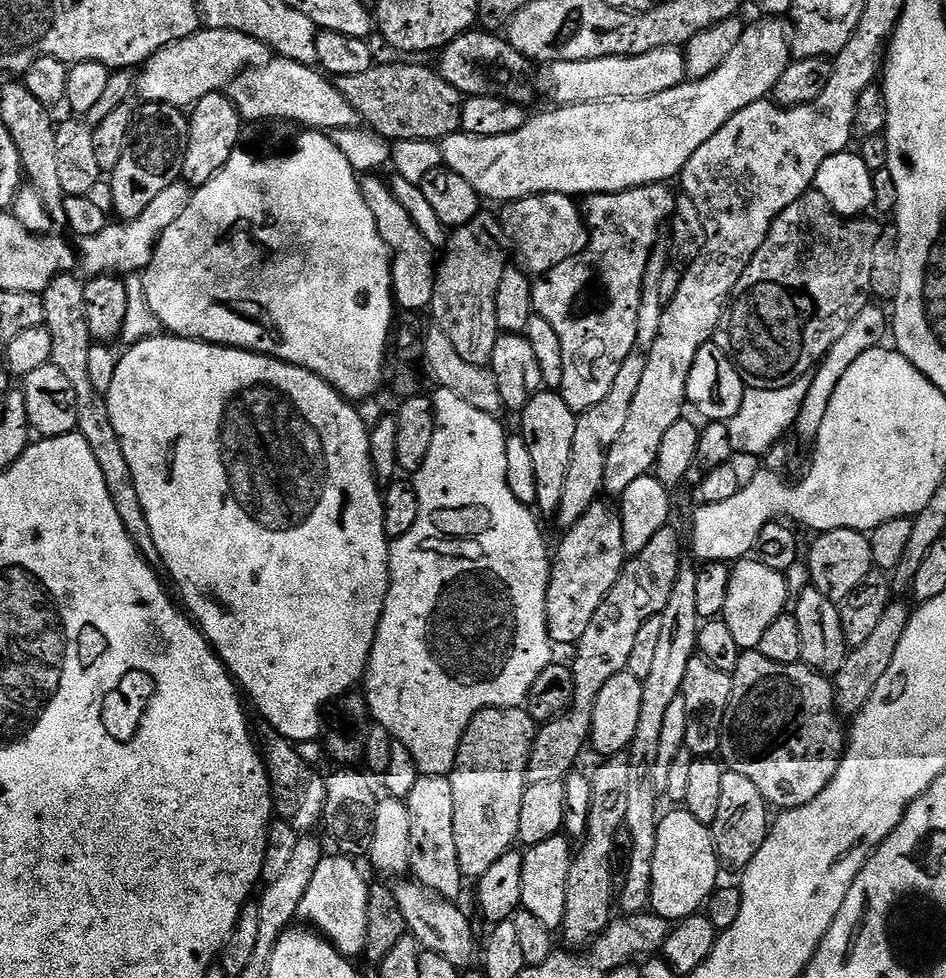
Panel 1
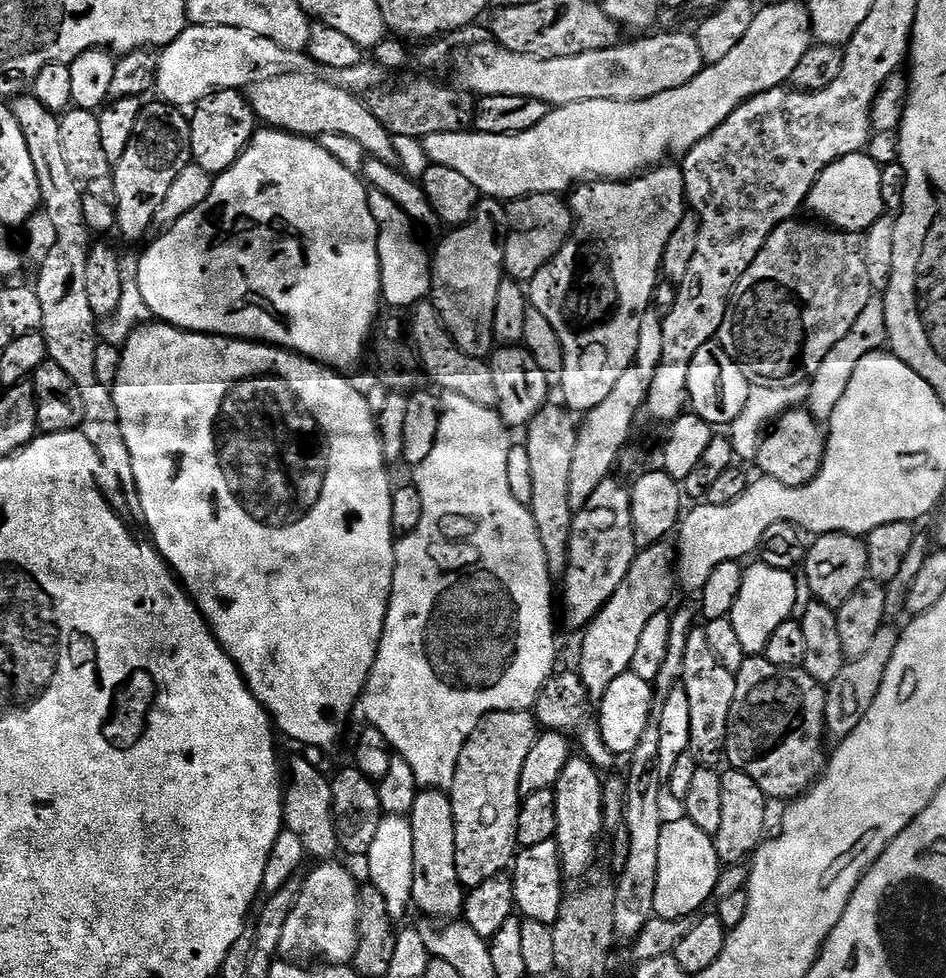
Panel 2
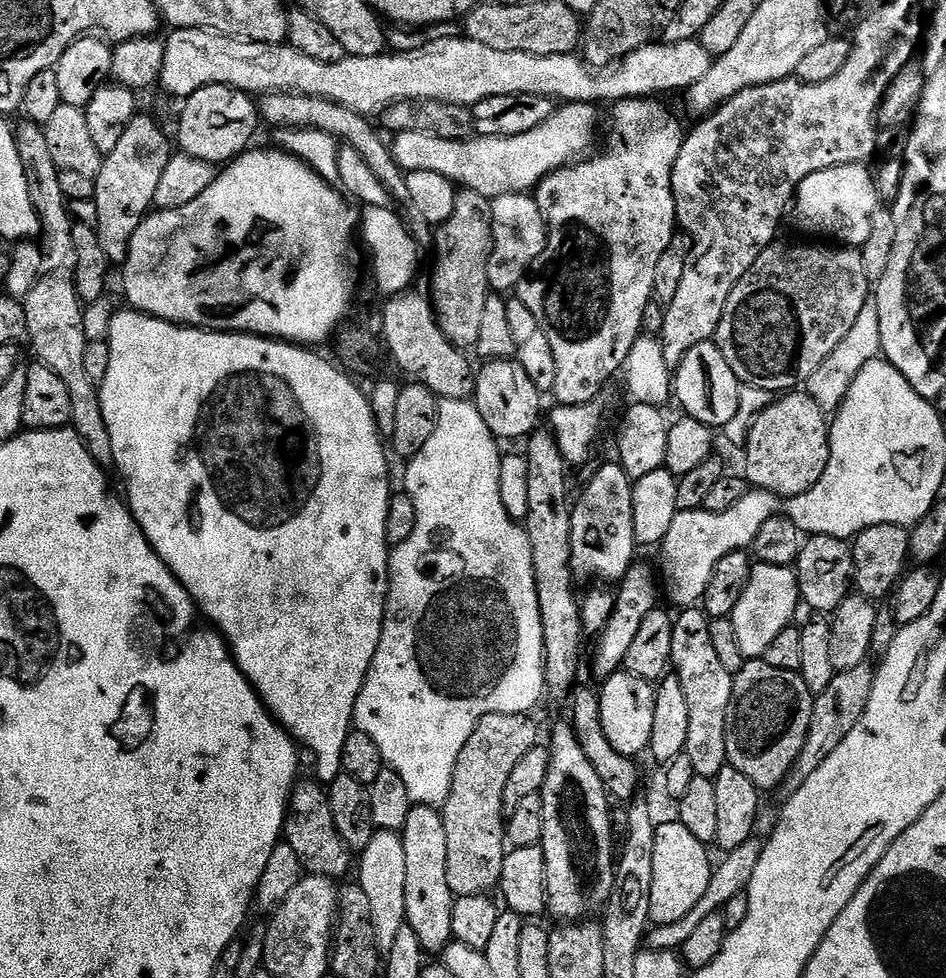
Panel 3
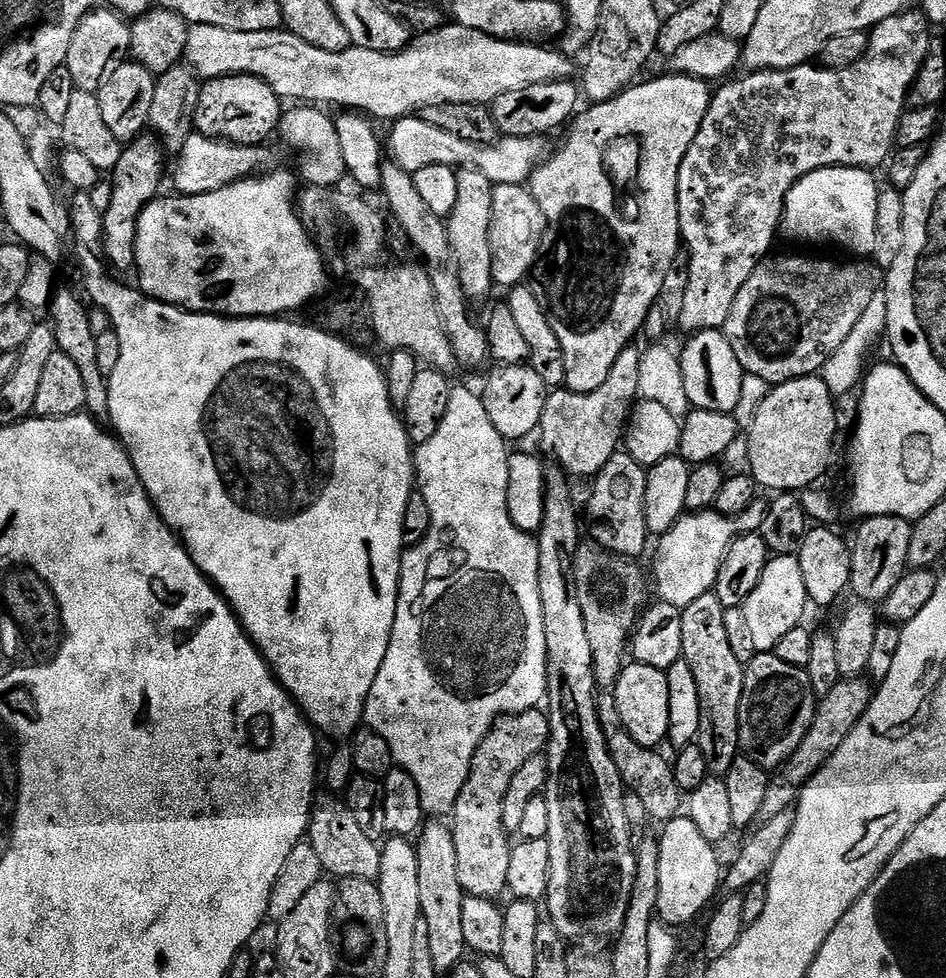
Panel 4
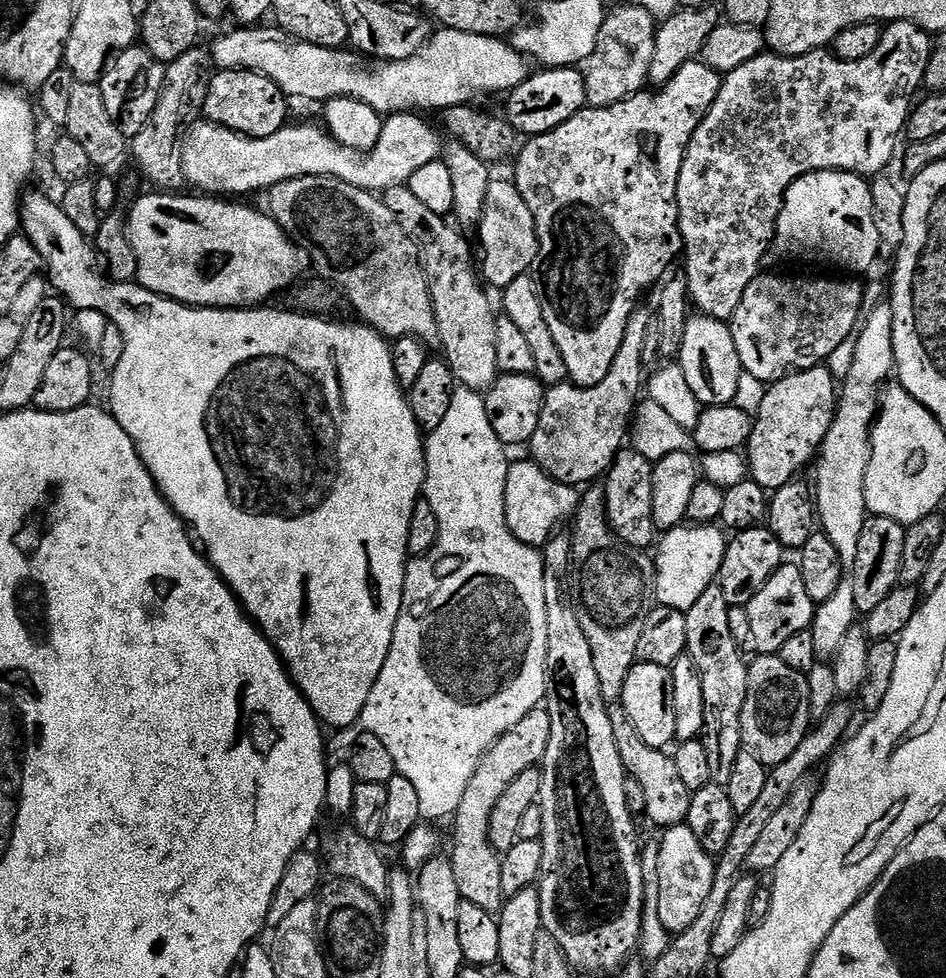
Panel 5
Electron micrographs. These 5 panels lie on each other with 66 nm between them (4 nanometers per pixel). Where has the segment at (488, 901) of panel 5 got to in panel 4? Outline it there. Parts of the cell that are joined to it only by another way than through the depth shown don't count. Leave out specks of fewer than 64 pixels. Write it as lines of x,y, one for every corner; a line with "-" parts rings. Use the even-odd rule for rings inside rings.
535,707
501,716
484,735
472,756
472,767
450,813
454,850
458,858
458,882
468,896
495,901
496,896
505,895
513,845
508,844
510,838
500,816
506,798
504,784
510,786
512,775
548,747
551,734
549,713
540,711

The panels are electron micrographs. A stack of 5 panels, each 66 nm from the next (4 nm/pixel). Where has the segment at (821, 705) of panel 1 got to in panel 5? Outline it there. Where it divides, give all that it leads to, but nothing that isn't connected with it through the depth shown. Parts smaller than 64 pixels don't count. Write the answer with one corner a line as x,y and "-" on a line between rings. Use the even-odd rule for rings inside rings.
762,654
756,659
750,664
746,702
742,702
740,743
745,753
753,752
765,764
765,769
771,770
798,750
809,731
812,712
808,678
801,669
782,664
775,655
-
763,672
770,674
764,677

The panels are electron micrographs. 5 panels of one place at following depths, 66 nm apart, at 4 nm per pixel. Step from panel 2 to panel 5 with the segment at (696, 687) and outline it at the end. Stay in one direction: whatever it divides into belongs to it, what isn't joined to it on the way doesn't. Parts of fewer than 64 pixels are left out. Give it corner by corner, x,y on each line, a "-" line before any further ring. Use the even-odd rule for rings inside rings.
719,586
708,588
686,613
686,654
696,668
710,668
706,682
698,682
698,692
704,699
704,744
700,740
688,740
674,759
678,766
678,778
686,782
689,793
715,783
724,786
736,768
736,759
742,756
740,743
740,719
742,702
746,702
749,665
744,664
741,645
732,632
730,605

